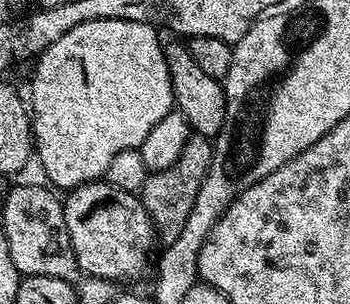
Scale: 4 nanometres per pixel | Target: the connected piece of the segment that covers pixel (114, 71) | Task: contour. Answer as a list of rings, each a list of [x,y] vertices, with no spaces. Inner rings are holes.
[[[85,21],[34,60],[31,99],[29,95],[33,151],[52,188],[74,189],[102,180],[117,153],[136,150],[149,137],[149,129],[173,110],[175,94],[159,35],[150,23],[141,21]]]

